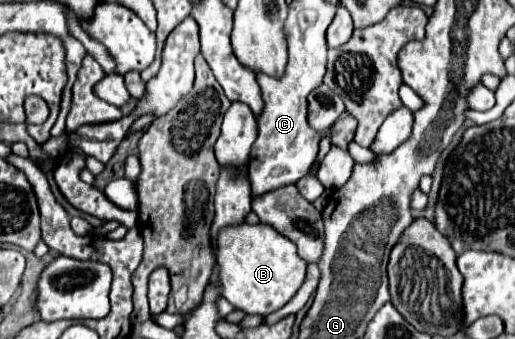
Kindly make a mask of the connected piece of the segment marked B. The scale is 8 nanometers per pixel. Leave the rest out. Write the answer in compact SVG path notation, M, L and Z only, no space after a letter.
M240 224L218 234L218 264L222 296L246 314L266 316L280 310L304 284L308 262L298 258L294 242L266 224Z

